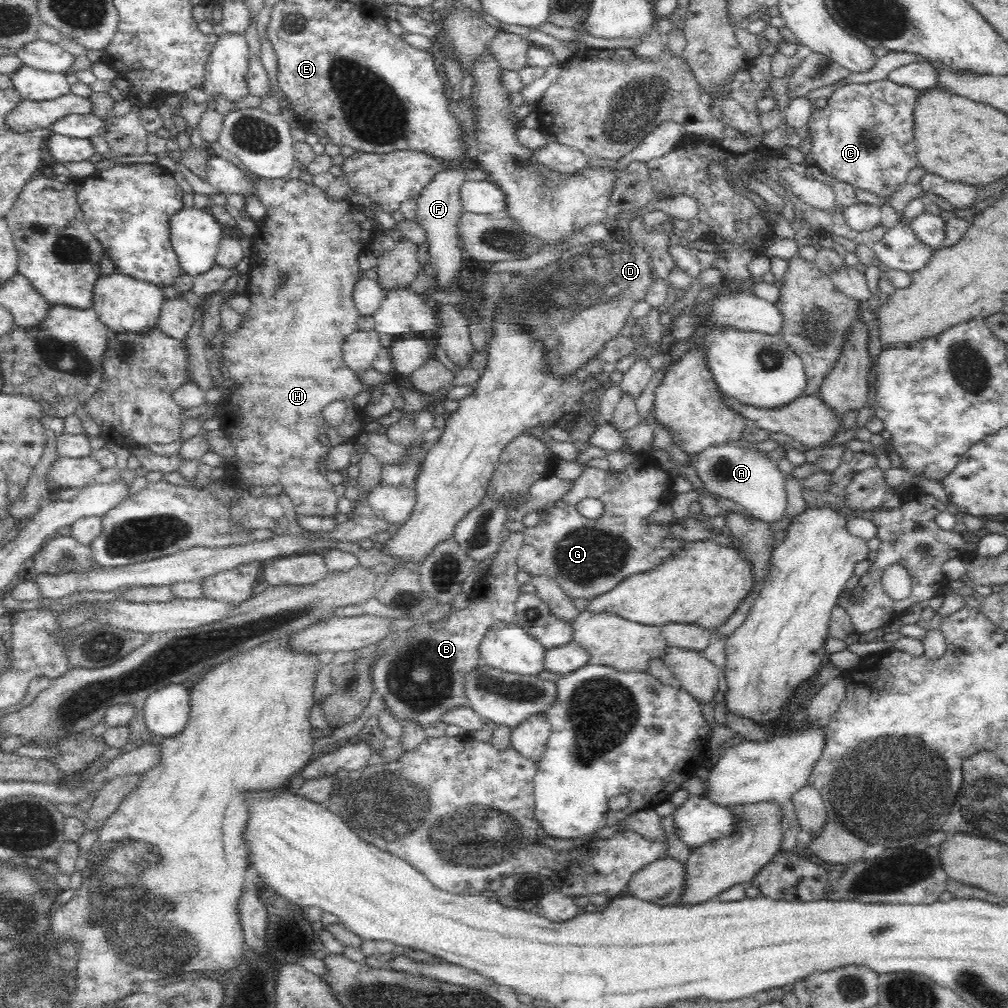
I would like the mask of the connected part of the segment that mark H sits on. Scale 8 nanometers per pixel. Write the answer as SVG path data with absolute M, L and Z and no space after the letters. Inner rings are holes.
M395 150L392 152L387 152L386 154L374 154L374 153L364 153L355 151L352 155L345 158L343 161L342 172L344 178L349 184L349 191L346 197L339 202L329 199L320 188L316 188L312 183L305 183L299 178L286 179L282 178L265 178L258 179L256 182L252 183L252 190L250 194L254 194L259 200L264 204L267 214L262 220L257 222L257 232L251 239L251 256L250 259L250 269L247 274L248 278L244 279L242 284L242 291L249 297L251 305L246 313L242 315L242 324L240 328L236 330L233 334L228 335L223 342L223 365L226 366L228 372L230 373L230 379L232 379L236 384L239 384L236 388L231 388L231 395L220 402L220 408L218 416L221 419L222 428L226 428L226 435L230 437L232 445L236 447L236 456L230 458L230 460L225 460L223 466L225 468L226 474L222 480L226 480L226 484L230 487L244 487L248 490L250 486L264 486L269 488L273 484L282 484L284 487L284 496L290 497L290 502L294 503L294 508L296 508L296 514L302 516L327 516L332 517L338 512L337 510L337 495L334 491L334 486L328 482L322 472L318 469L318 461L325 459L328 456L328 452L336 444L344 444L348 442L354 443L356 438L365 432L364 429L364 413L358 410L358 407L354 404L355 396L365 389L364 383L359 379L357 373L355 373L351 368L345 365L342 359L342 344L346 336L350 336L352 332L359 330L358 319L361 314L356 308L355 302L353 301L353 293L358 284L359 280L363 279L364 271L360 269L359 266L359 256L368 252L369 246L372 244L372 240L376 231L374 230L374 222L371 219L365 219L363 215L363 207L353 204L350 201L350 196L352 194L364 194L372 199L372 201L379 205L380 208L384 209L385 212L391 213L394 210L400 210L400 205L406 200L418 200L420 194L422 194L422 189L426 186L435 174L443 171L447 164L420 151L407 151L407 150ZM336 400L341 400L346 403L347 413L344 417L343 423L339 424L339 427L332 428L332 426L326 423L324 420L322 409L328 403L334 402ZM320 434L327 434L329 440L332 438L332 446L330 444L322 444L316 437Z

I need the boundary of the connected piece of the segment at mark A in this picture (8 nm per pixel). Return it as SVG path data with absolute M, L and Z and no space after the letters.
M724 443L700 451L696 458L697 475L710 493L738 502L754 519L766 524L784 518L788 502L785 489L786 474L778 469L778 464L770 461L770 457L766 457L765 452Z

